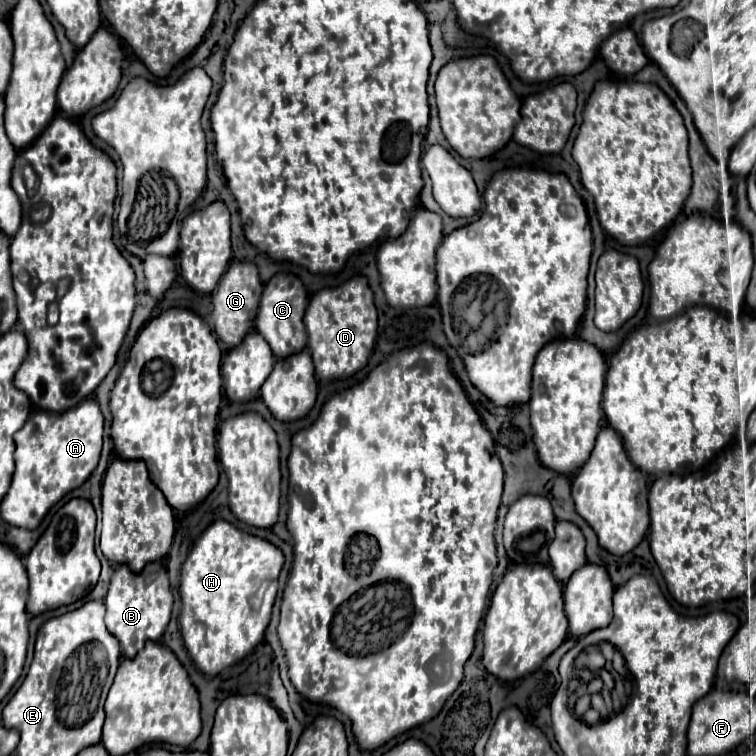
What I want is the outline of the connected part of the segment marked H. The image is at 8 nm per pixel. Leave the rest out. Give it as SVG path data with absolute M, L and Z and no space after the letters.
M223 520L211 524L195 542L181 570L179 590L183 606L179 626L191 660L205 676L217 676L263 642L275 598L269 598L267 592L259 612L255 612L249 606L249 596L257 592L263 580L277 582L283 562L285 558L277 546L245 534Z

